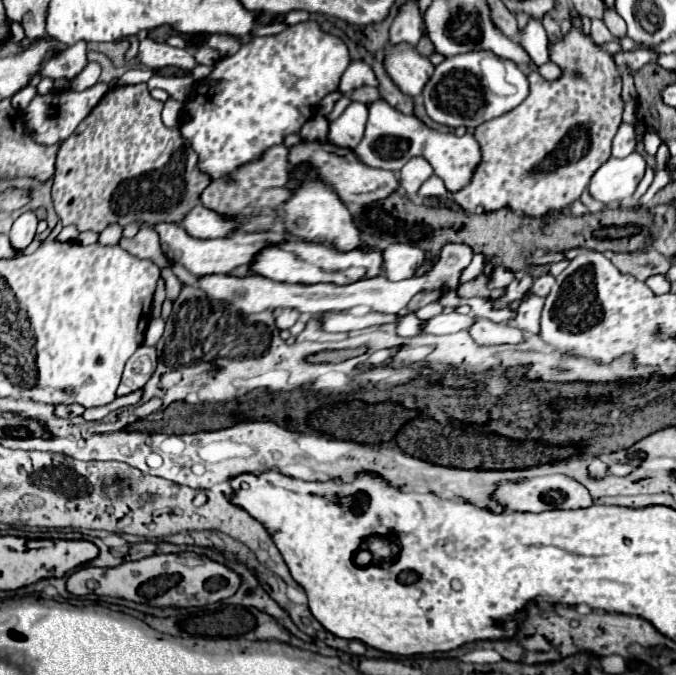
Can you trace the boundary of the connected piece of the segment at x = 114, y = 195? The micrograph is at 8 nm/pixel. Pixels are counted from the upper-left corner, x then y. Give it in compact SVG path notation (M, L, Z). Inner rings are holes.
M145 83L119 85L99 101L99 105L81 121L77 131L67 137L57 153L57 171L53 177L53 203L63 225L75 225L79 231L101 233L107 225L119 223L181 223L181 219L199 203L201 191L211 179L197 169L197 155L181 139L179 127L165 127L161 121L163 103L149 95Z

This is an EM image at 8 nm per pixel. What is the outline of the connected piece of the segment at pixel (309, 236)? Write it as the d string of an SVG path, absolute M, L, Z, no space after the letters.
M299 169L299 187L283 205L283 225L289 235L295 235L299 241L309 243L325 243L333 245L337 251L353 251L363 247L361 233L353 225L353 217L349 209L341 203L339 195L325 183L317 179L307 179L305 169Z

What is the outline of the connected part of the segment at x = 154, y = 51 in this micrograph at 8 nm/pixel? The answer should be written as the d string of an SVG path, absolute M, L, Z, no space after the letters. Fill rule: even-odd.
M149 37L139 43L137 57L149 69L159 69L159 67L173 65L173 67L191 71L197 65L195 59L193 59L193 55L187 49L177 49L177 47L171 47L167 43L153 41Z

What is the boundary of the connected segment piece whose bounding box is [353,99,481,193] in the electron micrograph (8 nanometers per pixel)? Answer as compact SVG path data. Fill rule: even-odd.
M383 99L369 105L369 121L365 127L365 135L359 141L359 145L353 149L359 159L369 167L399 171L411 157L425 157L433 171L443 179L445 187L449 191L461 191L471 181L471 175L477 167L477 159L481 159L479 143L471 133L465 133L463 137L457 137L455 133L431 129L415 115L403 115L401 111L395 111L389 103Z

